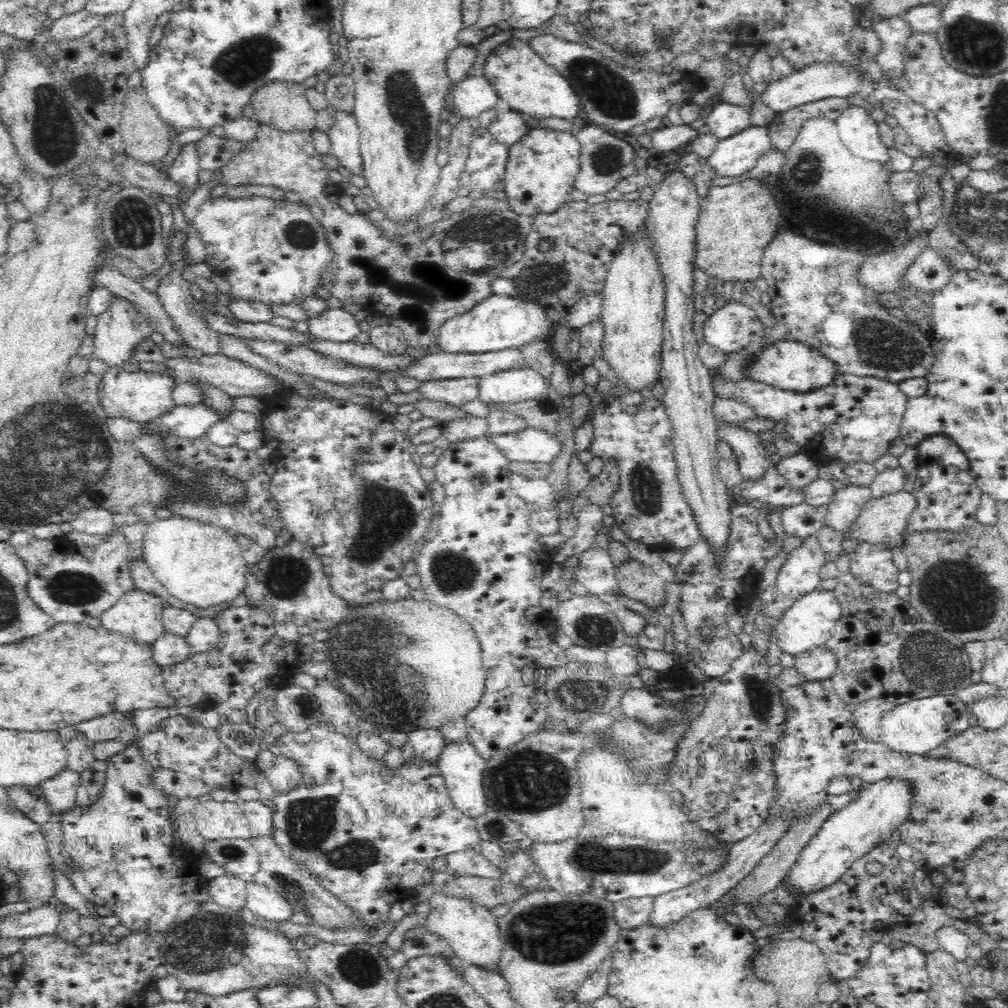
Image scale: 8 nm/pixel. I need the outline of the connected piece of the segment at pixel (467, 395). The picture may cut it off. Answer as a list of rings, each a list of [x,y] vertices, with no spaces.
[[[453,378],[438,379],[421,383],[418,392],[428,400],[436,400],[459,407],[466,402],[472,402],[479,398],[479,382],[481,378]]]

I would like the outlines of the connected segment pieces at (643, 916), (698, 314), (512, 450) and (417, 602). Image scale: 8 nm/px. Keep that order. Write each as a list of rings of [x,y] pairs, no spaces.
[[[644,896],[613,902],[614,918],[621,930],[634,930],[647,922],[653,911],[654,899],[654,896]]]
[[[695,268],[693,272],[693,292],[695,313],[693,318],[693,331],[697,342],[704,343],[704,335],[702,335],[702,324],[716,310],[722,308],[731,301],[732,288],[734,282],[730,280],[718,280],[711,278],[703,270]]]
[[[526,427],[510,434],[488,434],[509,462],[552,463],[560,452],[556,435]]]
[[[413,596],[397,602],[382,600],[356,606],[345,621],[328,632],[324,640],[327,645],[325,661],[329,668],[326,679],[352,699],[362,731],[438,729],[450,720],[463,720],[478,706],[484,694],[486,674],[482,668],[480,642],[472,626],[447,607]]]

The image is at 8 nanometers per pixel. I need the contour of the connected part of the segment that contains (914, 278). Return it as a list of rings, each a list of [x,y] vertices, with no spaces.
[[[926,247],[901,276],[899,289],[910,285],[932,293],[946,286],[957,271],[950,269],[950,263],[940,251]]]

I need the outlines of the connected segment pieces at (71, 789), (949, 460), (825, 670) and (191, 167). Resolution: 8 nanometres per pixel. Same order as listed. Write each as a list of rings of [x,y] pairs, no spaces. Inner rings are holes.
[[[66,768],[60,770],[56,776],[39,784],[47,798],[51,816],[54,819],[59,818],[63,813],[67,813],[75,807],[80,782],[81,775]]]
[[[932,435],[918,444],[918,464],[939,464],[968,471],[970,461],[966,453],[947,435]]]
[[[825,644],[794,657],[794,668],[802,674],[805,681],[830,679],[837,664],[836,655]]]
[[[195,142],[187,143],[181,148],[177,158],[171,164],[168,175],[176,184],[179,184],[183,188],[182,194],[177,197],[182,201],[182,203],[184,203],[179,204],[180,208],[184,208],[186,206],[192,192],[194,192],[194,188],[196,188],[196,184],[198,184],[198,170],[199,156],[196,152]]]

